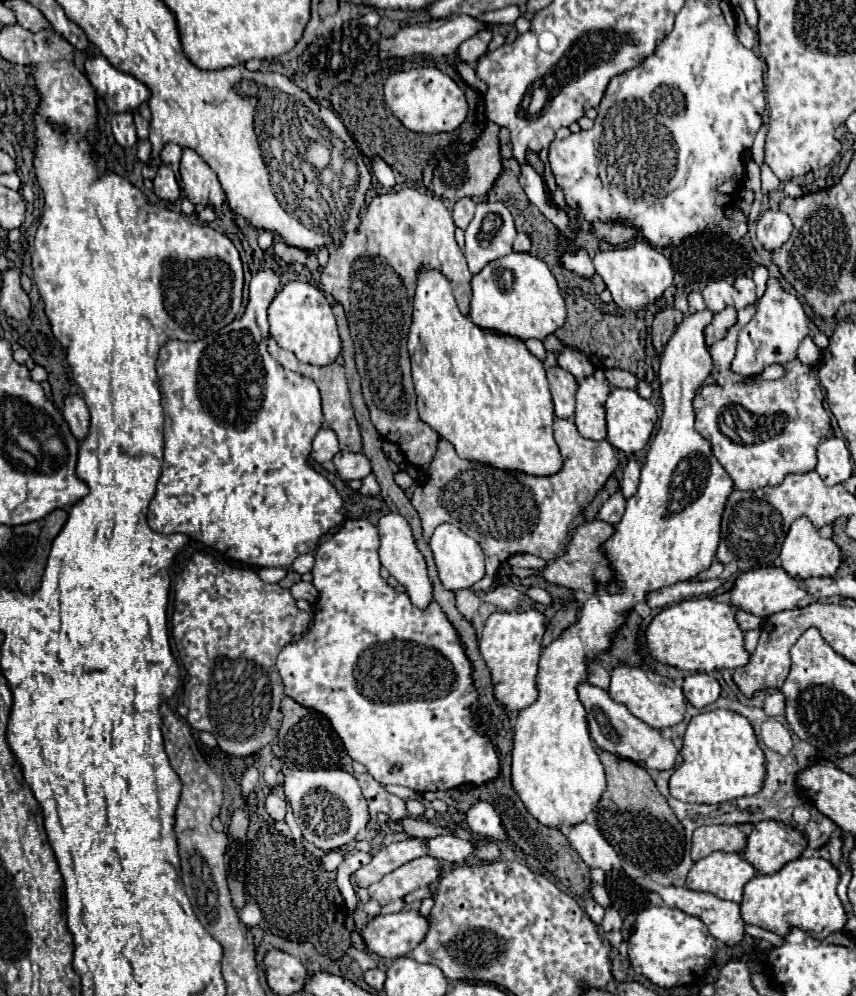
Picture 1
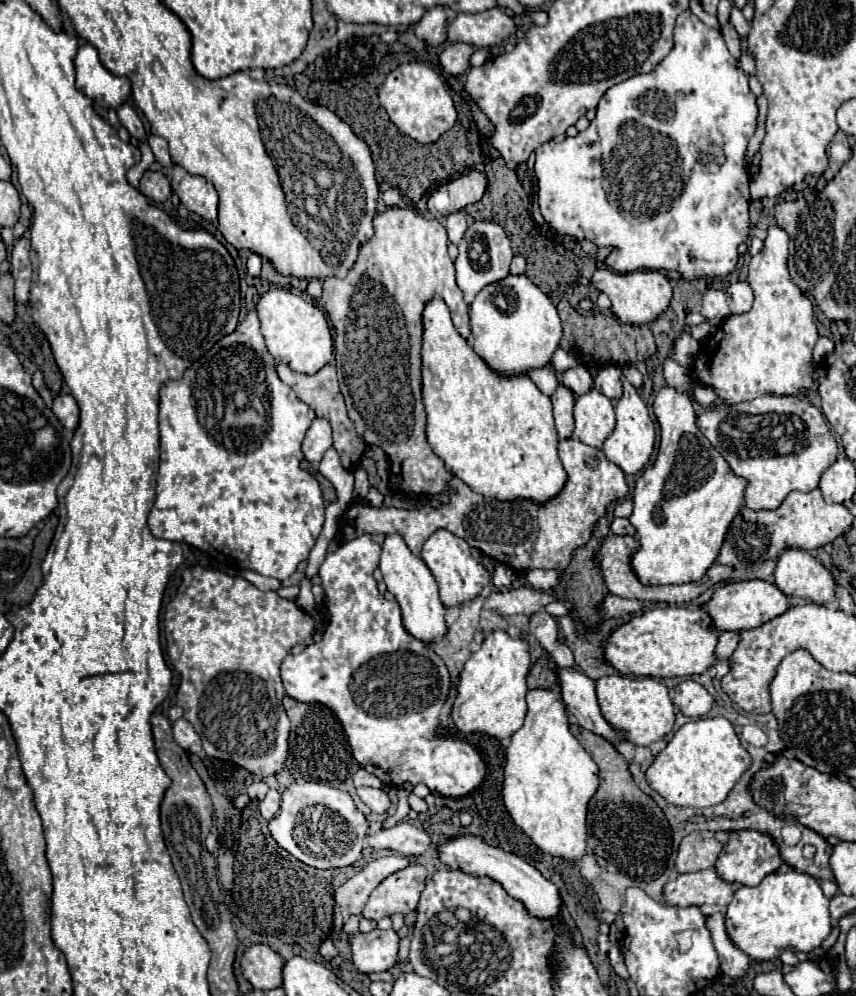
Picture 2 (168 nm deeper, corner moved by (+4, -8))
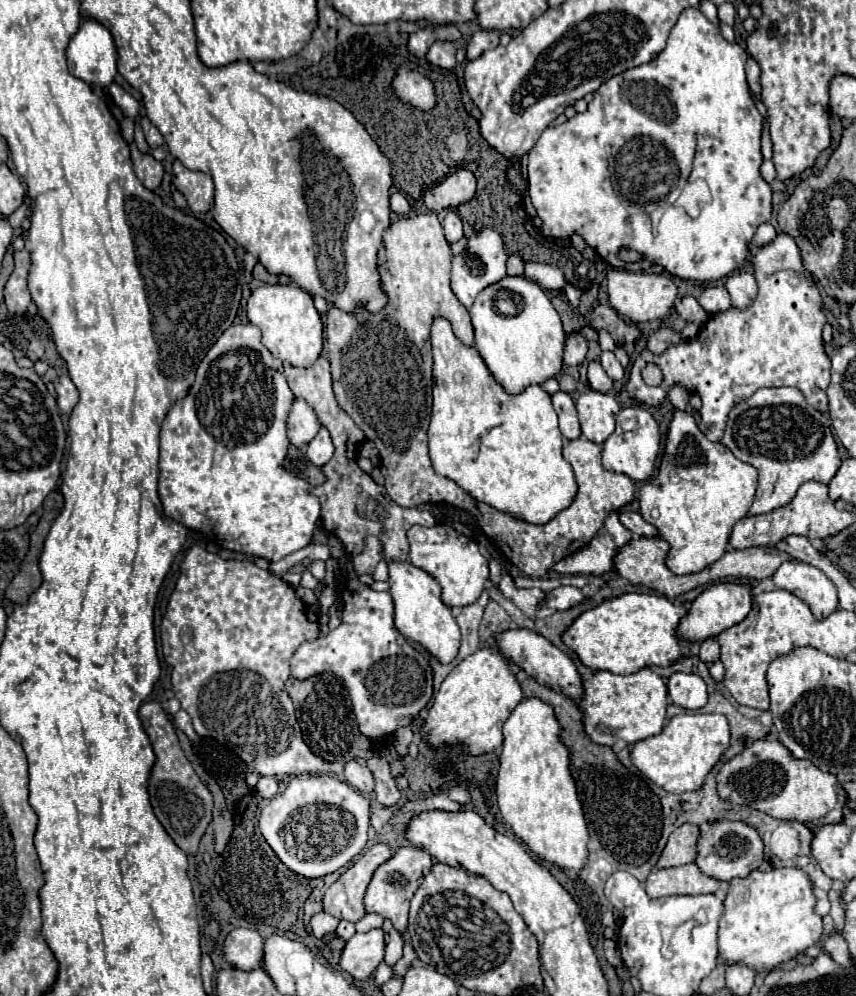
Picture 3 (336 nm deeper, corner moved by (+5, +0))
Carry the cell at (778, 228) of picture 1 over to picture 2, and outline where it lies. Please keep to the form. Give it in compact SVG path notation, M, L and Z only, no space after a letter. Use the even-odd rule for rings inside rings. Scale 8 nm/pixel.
M770 226L768 236L764 240L764 248L750 260L748 282L754 290L754 306L750 312L740 316L728 316L724 324L718 328L712 338L700 350L700 358L696 358L690 376L696 378L698 384L710 386L718 392L718 408L728 404L736 404L742 400L752 400L760 394L800 394L812 388L812 350L818 340L812 302L798 290L788 274L788 234L780 226Z

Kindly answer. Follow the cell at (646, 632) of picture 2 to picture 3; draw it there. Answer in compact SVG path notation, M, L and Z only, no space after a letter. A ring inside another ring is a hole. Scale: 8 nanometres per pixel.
M631 592L607 598L599 606L579 614L565 628L561 640L579 656L581 664L591 670L633 674L647 666L669 666L689 652L689 642L683 642L677 636L677 624L685 612L683 605L677 605L661 594Z

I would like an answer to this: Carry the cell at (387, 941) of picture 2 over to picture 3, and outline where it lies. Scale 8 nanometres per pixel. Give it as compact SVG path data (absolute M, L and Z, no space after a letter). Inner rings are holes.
M377 928L349 938L341 952L339 966L355 980L367 980L383 962L383 956L385 956L383 930Z

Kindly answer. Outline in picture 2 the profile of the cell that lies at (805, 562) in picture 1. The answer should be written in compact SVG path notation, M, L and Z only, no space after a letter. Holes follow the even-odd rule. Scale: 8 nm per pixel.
M788 548L776 562L776 586L788 596L810 598L818 604L834 600L834 578L818 558L802 548Z

